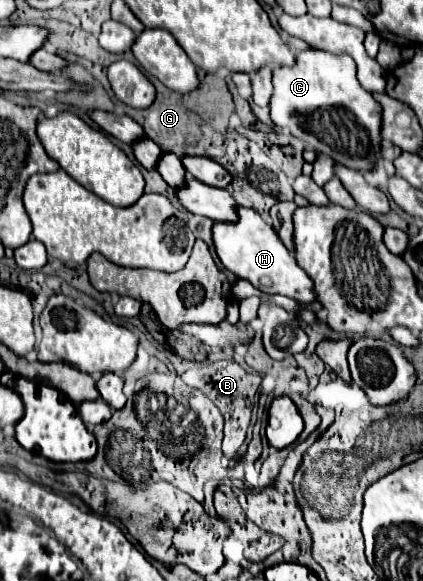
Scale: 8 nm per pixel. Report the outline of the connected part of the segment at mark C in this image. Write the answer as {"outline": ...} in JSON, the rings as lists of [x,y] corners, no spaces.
{"outline":[[[315,47],[297,51],[293,67],[273,69],[269,109],[275,125],[287,127],[291,135],[341,165],[365,173],[373,163],[381,161],[381,105],[361,89],[355,77],[355,61],[349,55],[335,55]]]}

